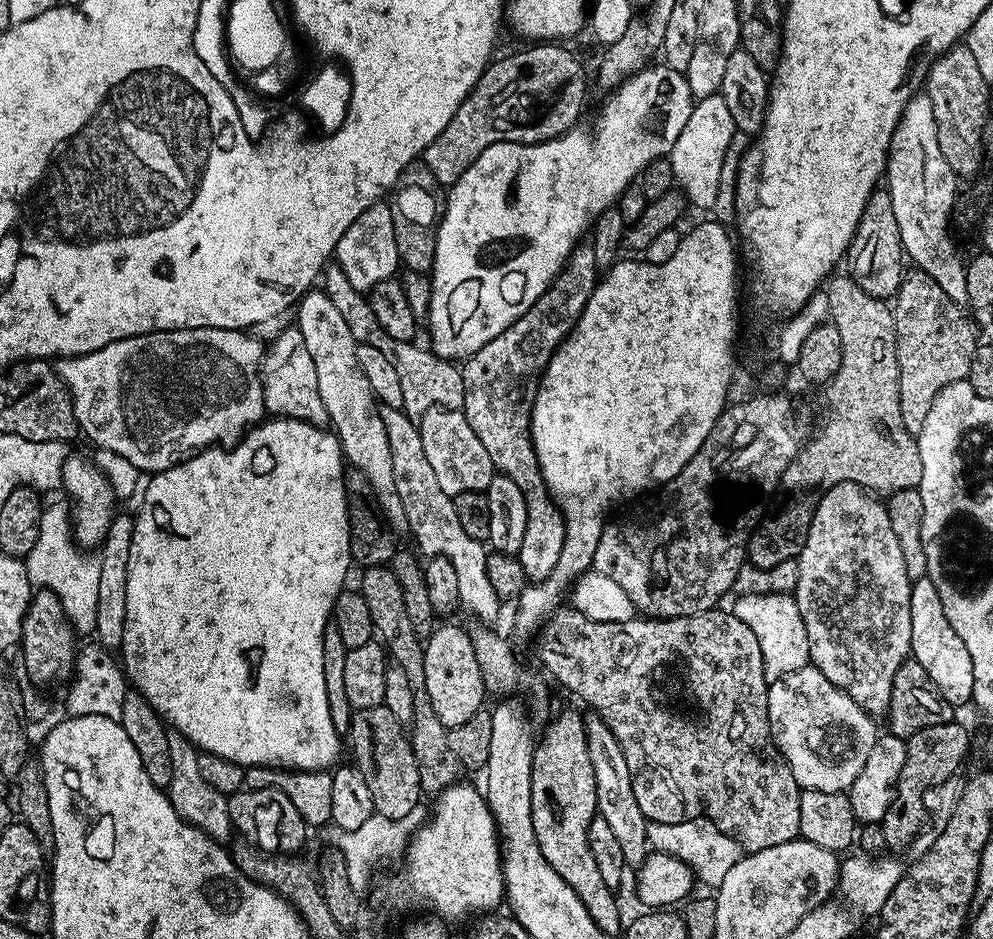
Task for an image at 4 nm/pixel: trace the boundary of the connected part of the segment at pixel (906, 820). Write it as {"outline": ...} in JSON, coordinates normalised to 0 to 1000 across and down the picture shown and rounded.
{"outline":[[[949,769],[949,773],[933,773],[933,777],[924,777],[924,782],[913,785],[914,817],[902,840],[902,852],[890,868],[888,879],[895,900],[917,900],[919,890],[933,878],[931,859],[931,840],[940,839],[960,830],[964,825],[967,813],[975,801],[975,780],[966,769]]]}

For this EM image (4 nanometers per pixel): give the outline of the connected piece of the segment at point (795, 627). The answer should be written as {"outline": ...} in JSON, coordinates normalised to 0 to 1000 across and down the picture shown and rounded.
{"outline":[[[763,632],[744,636],[740,641],[742,642],[739,644],[741,656],[747,658],[747,662],[751,662],[755,671],[759,671],[759,679],[763,679],[763,688],[767,691],[769,721],[773,725],[782,724],[792,718],[800,718],[800,714],[815,710],[816,688],[801,634]]]}

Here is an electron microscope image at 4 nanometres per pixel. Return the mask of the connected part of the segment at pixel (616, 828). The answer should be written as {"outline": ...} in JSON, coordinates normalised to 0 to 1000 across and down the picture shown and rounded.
{"outline":[[[597,756],[587,759],[590,777],[590,794],[594,799],[594,813],[598,815],[598,833],[600,834],[600,863],[602,868],[610,871],[614,884],[622,891],[626,901],[628,919],[633,925],[644,925],[646,918],[653,913],[654,874],[650,873],[647,863],[642,863],[642,850],[638,850],[636,825],[630,816],[630,803],[626,803],[626,794],[622,786],[614,777],[607,765]]]}

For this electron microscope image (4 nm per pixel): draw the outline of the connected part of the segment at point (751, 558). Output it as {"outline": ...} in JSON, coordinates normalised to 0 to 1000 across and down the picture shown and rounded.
{"outline":[[[842,292],[833,299],[832,308],[834,307],[834,332],[836,335],[836,343],[844,351],[844,360],[846,361],[846,389],[842,397],[838,399],[837,405],[829,410],[828,417],[830,417],[830,426],[834,429],[834,444],[830,447],[830,453],[826,456],[826,461],[819,463],[817,468],[811,472],[810,476],[806,478],[796,492],[796,496],[790,503],[790,507],[785,511],[784,523],[790,524],[790,529],[785,532],[785,538],[774,544],[772,548],[766,553],[765,557],[761,559],[757,572],[753,574],[753,591],[751,593],[752,600],[757,601],[763,605],[777,605],[783,603],[785,599],[793,596],[801,596],[805,593],[808,581],[812,577],[812,569],[816,564],[816,556],[822,546],[822,534],[827,525],[835,524],[840,518],[844,518],[848,513],[856,513],[862,515],[871,522],[883,522],[882,520],[891,520],[891,525],[897,526],[904,522],[912,522],[913,520],[925,521],[926,510],[928,509],[928,488],[924,483],[924,475],[922,474],[922,464],[912,458],[912,454],[908,449],[908,439],[904,432],[904,375],[902,373],[902,334],[901,331],[891,321],[880,317],[876,313],[872,313],[872,309],[868,309],[868,305],[864,305],[864,300],[860,300],[857,293]]]}

